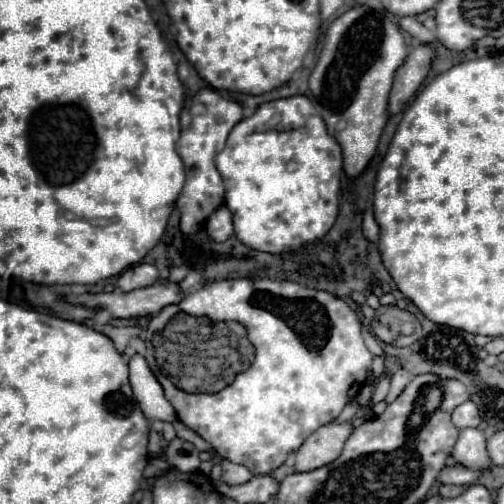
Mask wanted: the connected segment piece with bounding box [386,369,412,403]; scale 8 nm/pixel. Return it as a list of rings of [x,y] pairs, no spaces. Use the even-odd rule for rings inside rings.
[[[398,369],[398,371],[392,375],[392,385],[390,385],[390,393],[388,393],[388,397],[386,397],[386,403],[392,403],[392,401],[404,391],[404,387],[410,383],[410,379],[412,379],[410,371]]]

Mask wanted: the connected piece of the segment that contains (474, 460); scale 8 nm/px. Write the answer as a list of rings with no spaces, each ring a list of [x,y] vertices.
[[[462,429],[452,449],[452,457],[470,469],[482,471],[490,467],[484,433],[480,429]]]

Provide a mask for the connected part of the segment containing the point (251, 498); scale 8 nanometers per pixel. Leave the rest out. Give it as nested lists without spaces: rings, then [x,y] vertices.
[[[210,475],[210,477],[222,495],[232,497],[238,503],[266,503],[270,497],[278,493],[278,481],[274,481],[270,475],[256,475],[250,483],[236,487],[224,485],[220,481],[220,475]]]

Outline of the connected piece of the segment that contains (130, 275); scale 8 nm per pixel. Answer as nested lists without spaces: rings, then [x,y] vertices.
[[[138,263],[128,267],[120,279],[118,279],[118,287],[122,291],[134,291],[140,287],[148,287],[154,285],[158,281],[158,269],[150,263]]]

